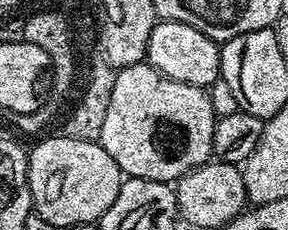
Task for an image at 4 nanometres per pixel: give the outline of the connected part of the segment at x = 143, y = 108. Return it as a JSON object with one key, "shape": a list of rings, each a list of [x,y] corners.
{"shape":[[[147,61],[135,63],[116,71],[110,109],[107,110],[98,142],[106,149],[106,153],[110,153],[110,157],[114,157],[125,176],[171,184],[213,158],[212,142],[217,118],[205,88],[167,79],[159,71],[155,71]]]}

